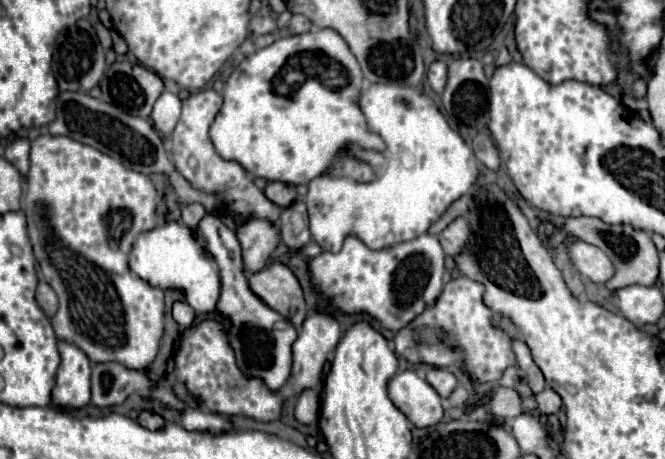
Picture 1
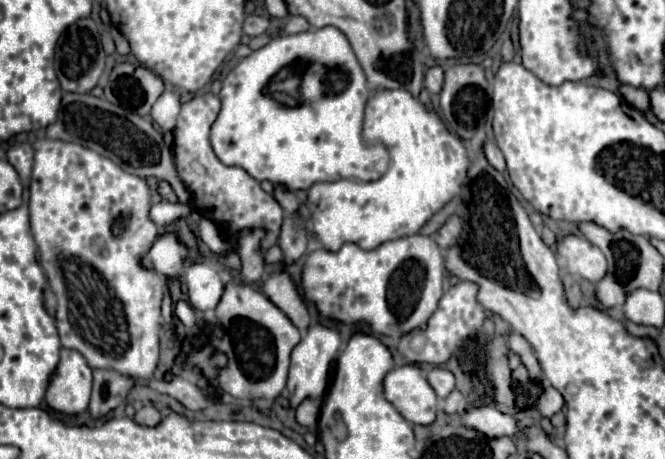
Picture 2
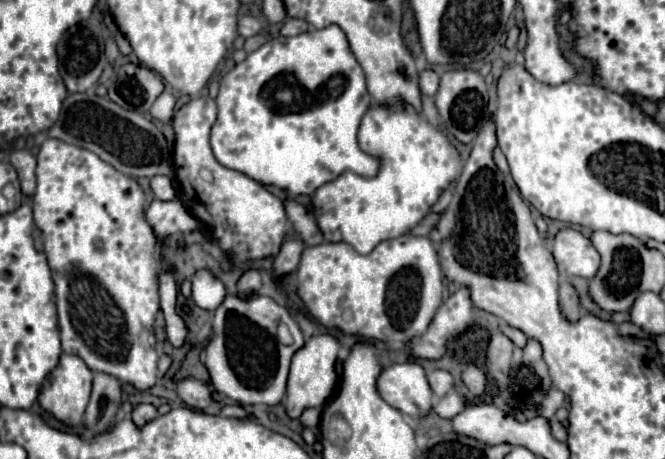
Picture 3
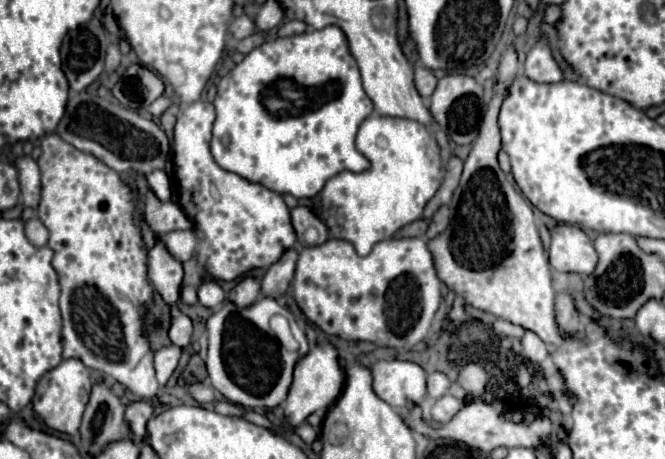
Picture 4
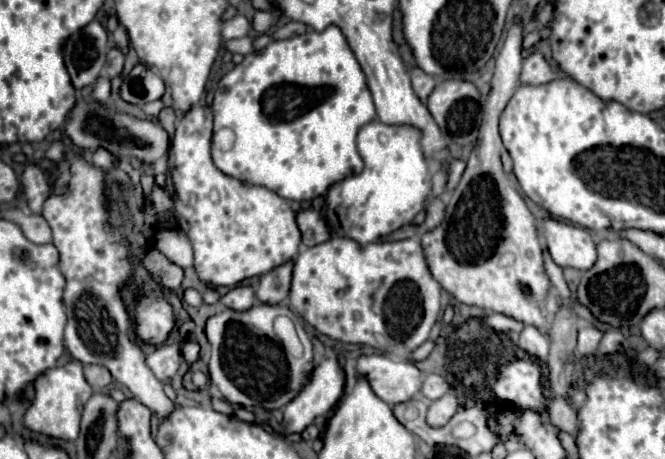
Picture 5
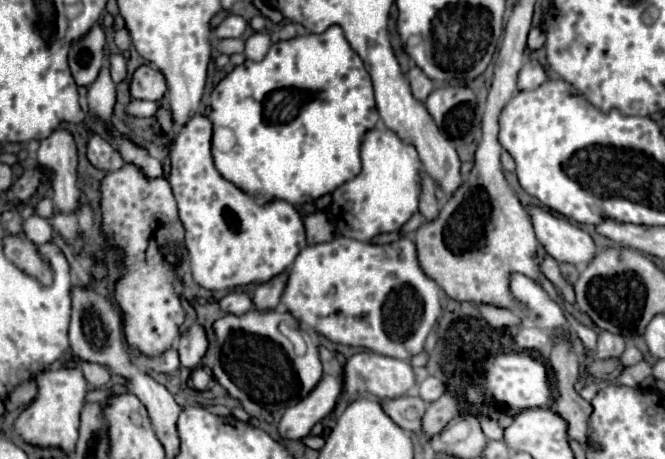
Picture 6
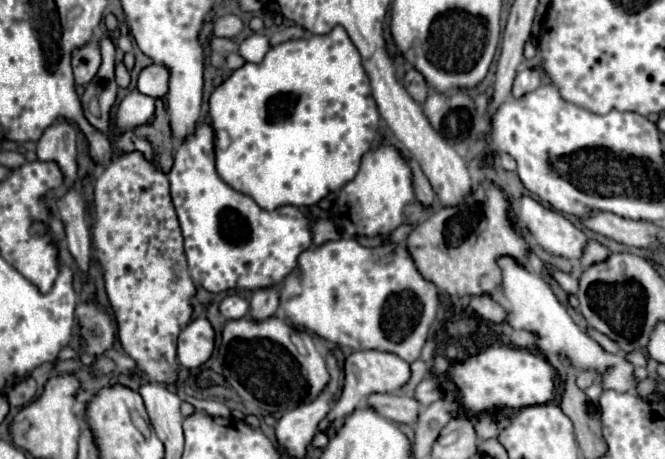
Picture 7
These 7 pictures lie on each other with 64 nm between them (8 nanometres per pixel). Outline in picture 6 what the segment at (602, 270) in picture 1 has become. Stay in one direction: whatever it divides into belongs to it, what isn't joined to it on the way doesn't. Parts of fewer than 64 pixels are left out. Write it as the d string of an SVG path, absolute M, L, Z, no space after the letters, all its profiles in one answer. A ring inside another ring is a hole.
M528 208L534 224L538 242L556 262L568 264L590 264L596 256L596 244L592 236L576 224L566 222L542 208Z

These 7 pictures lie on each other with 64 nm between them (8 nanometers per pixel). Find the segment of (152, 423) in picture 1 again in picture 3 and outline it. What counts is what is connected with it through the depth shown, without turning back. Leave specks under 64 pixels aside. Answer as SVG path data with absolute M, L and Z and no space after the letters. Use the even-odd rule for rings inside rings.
M138 404L138 406L134 408L134 412L132 412L132 420L134 420L136 426L148 424L148 422L154 420L156 416L158 416L158 412L156 412L156 408L154 408L152 404Z

